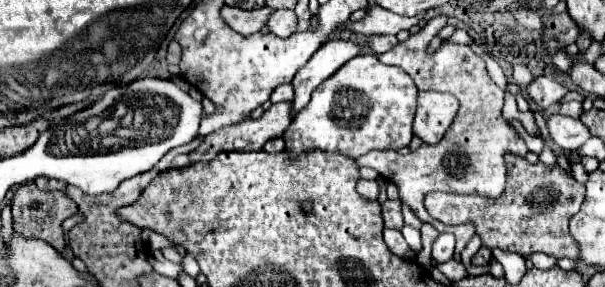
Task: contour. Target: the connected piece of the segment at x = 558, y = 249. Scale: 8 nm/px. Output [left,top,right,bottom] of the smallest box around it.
[425,158,585,260]

